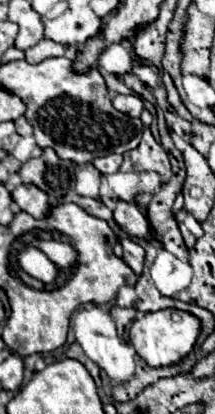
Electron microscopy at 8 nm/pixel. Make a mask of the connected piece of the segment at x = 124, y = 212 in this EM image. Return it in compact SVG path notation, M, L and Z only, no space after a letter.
M117 200L115 202L115 210L113 210L113 220L129 234L135 238L151 238L153 230L151 224L147 220L147 214L133 202L123 202Z

